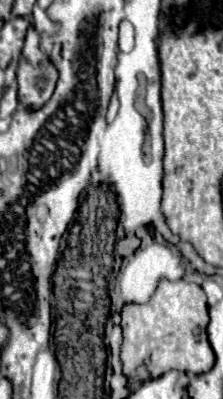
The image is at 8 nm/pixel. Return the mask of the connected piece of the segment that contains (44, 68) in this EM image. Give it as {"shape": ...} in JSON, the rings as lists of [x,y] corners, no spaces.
{"shape":[[[30,27],[26,33],[26,43],[20,55],[16,75],[18,75],[20,103],[30,111],[42,109],[56,89],[58,71],[48,59],[48,55],[42,53],[40,35],[36,33],[34,27]]]}

